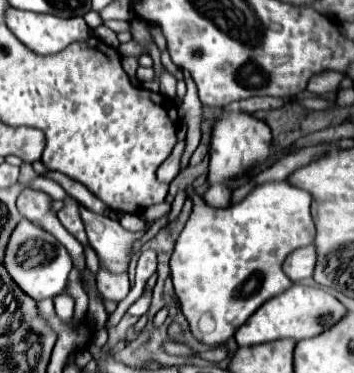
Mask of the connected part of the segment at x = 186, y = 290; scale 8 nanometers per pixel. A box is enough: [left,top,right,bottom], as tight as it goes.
[171,181,315,347]

